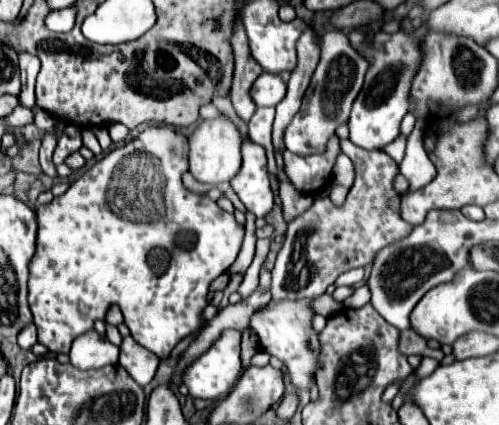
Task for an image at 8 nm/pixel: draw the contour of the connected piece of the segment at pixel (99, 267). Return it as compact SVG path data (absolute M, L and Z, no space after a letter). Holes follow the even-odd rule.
M173 127L145 129L133 141L107 153L83 177L71 183L61 197L53 199L49 205L37 205L39 233L37 251L29 265L29 307L35 327L39 329L39 343L49 351L69 353L73 339L91 331L93 323L103 319L111 305L121 307L131 337L161 359L165 359L179 341L201 329L209 285L237 259L243 243L243 229L237 225L235 217L219 209L215 201L183 187L181 173L187 171L187 149L187 139ZM131 153L149 153L159 161L159 173L165 181L161 193L165 213L153 223L127 221L107 207L109 181L123 157Z

